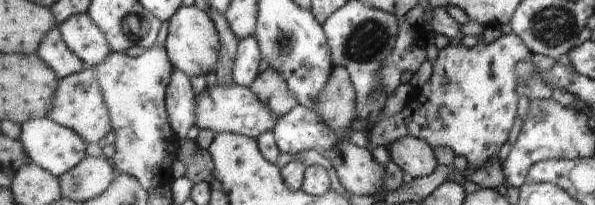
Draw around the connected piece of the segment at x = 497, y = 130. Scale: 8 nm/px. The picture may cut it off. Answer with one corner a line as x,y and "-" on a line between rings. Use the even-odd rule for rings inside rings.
513,33
507,36
500,36
492,44
479,42
474,48
466,48
461,43
458,46
446,46
438,52
438,59
433,64
432,76
430,80
419,89
414,89
406,107
391,118
384,118
376,124
376,128
371,132
371,144
388,147
394,146
402,138
412,136
427,142
432,150
436,147
450,148
456,157
464,156
469,166
477,169
484,168
490,158
496,157
502,144
506,142
510,128
516,118
516,104
518,100
525,96
529,101
549,100
552,98
551,88
540,81
537,77
531,82
520,81
516,68
524,59
534,59
534,54
523,44
523,41

